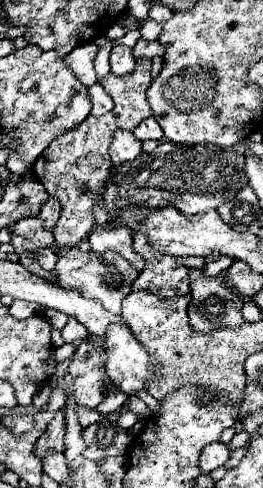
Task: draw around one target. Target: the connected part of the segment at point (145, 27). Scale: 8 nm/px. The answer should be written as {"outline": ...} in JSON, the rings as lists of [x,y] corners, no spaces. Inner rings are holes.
{"outline":[[[149,18],[147,22],[143,22],[143,24],[141,24],[139,32],[141,32],[141,36],[143,36],[145,40],[157,40],[157,38],[159,38],[159,34],[161,34],[161,24]]]}

